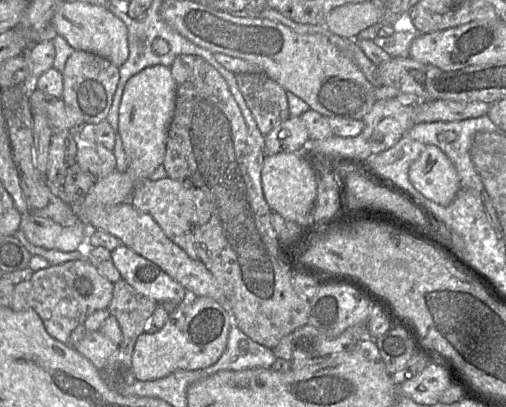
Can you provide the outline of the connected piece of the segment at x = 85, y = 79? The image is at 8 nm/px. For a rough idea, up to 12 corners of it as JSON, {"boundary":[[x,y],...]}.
{"boundary":[[75,50],[63,76],[64,102],[85,123],[107,118],[119,68]]}

